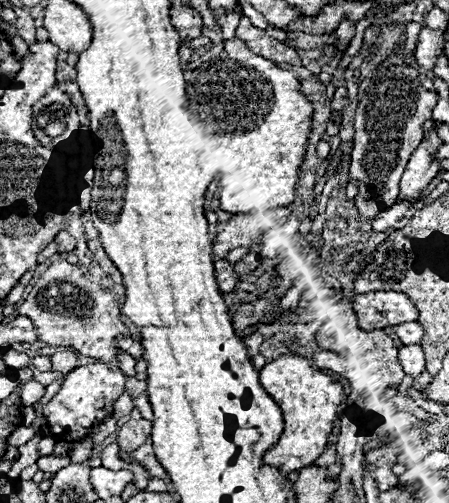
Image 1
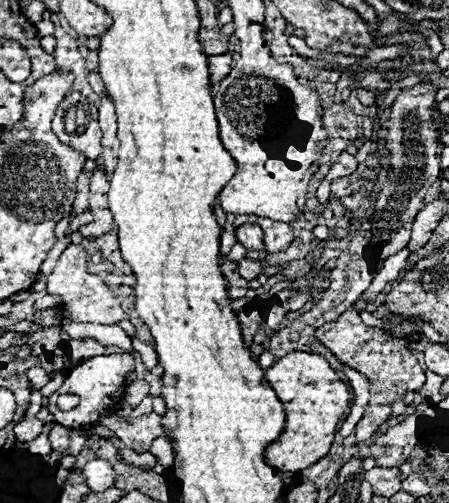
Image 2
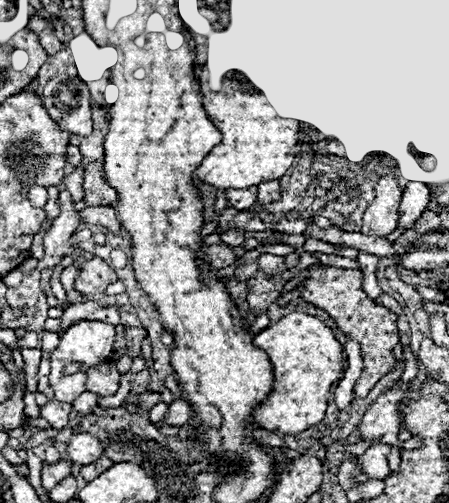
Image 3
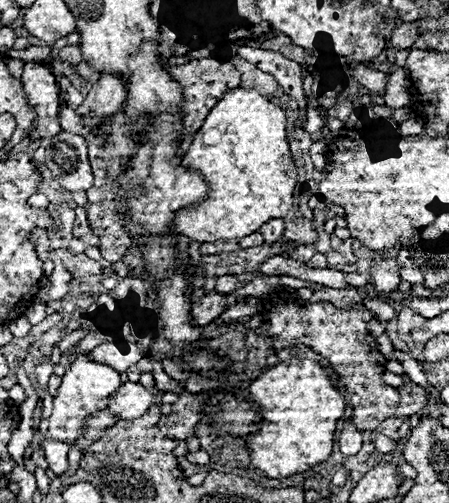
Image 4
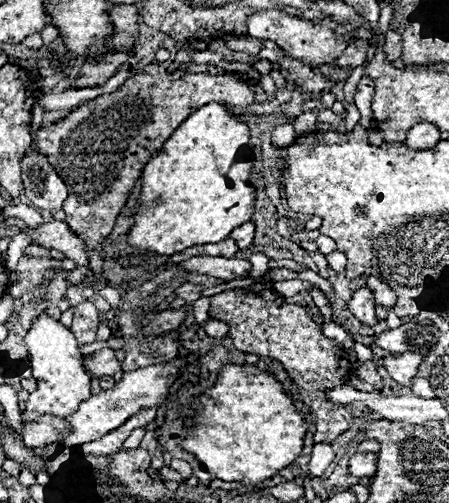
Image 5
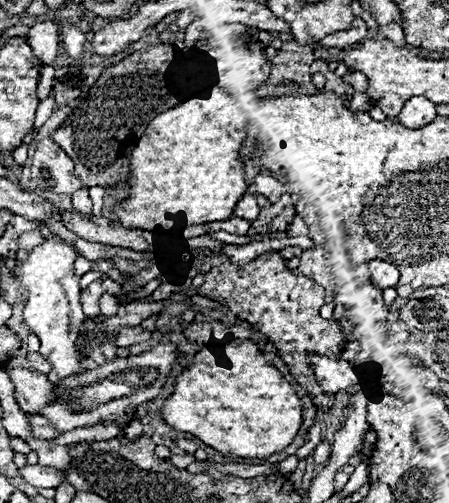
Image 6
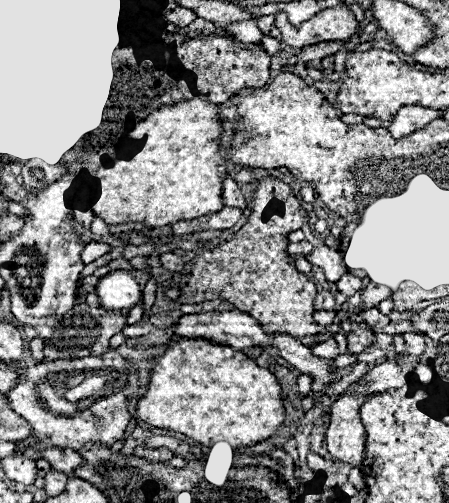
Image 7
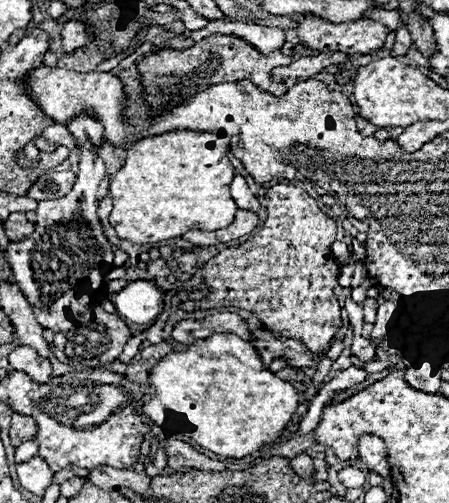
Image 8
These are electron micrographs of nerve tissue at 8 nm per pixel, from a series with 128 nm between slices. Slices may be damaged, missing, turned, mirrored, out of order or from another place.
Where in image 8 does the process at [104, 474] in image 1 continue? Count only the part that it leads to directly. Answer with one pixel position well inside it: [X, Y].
[34, 475]

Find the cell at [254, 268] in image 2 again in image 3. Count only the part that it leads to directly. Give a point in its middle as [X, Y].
[232, 238]

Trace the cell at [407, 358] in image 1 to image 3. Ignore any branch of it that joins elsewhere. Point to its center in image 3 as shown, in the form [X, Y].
[442, 367]

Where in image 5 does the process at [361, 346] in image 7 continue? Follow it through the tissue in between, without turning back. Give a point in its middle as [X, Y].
[401, 368]

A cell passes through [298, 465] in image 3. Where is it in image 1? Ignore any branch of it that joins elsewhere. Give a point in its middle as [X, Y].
[312, 490]

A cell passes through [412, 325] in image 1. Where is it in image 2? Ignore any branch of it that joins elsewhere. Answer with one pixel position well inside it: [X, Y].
[439, 360]

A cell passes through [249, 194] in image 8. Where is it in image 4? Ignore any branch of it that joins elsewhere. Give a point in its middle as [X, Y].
[272, 231]

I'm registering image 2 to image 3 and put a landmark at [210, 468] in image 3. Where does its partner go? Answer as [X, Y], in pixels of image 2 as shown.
[204, 501]

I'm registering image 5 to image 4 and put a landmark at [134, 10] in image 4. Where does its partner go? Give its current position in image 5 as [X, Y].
[108, 18]

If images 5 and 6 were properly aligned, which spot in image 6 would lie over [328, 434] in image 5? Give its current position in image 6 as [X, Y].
[334, 414]

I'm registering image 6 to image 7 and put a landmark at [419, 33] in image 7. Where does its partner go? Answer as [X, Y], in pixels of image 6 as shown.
[418, 27]

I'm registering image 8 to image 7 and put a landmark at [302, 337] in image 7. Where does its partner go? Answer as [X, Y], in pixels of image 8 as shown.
[325, 347]

